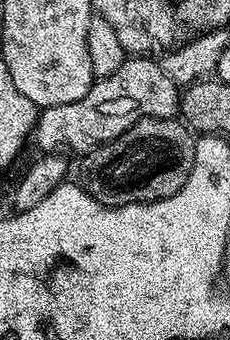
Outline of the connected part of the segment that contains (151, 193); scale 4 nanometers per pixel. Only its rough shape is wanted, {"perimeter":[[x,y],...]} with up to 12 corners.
{"perimeter":[[144,117],[93,150],[80,184],[104,205],[175,195],[188,125]]}

